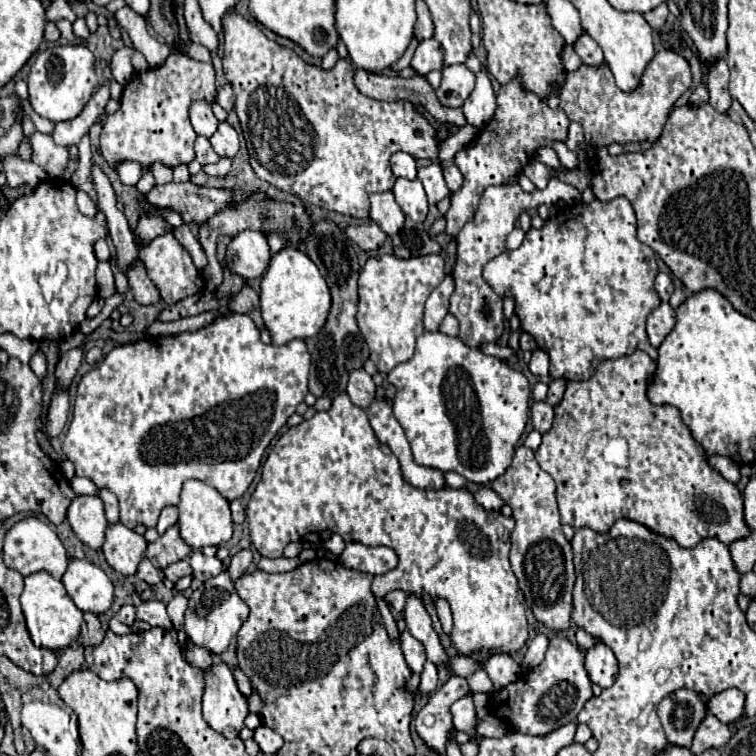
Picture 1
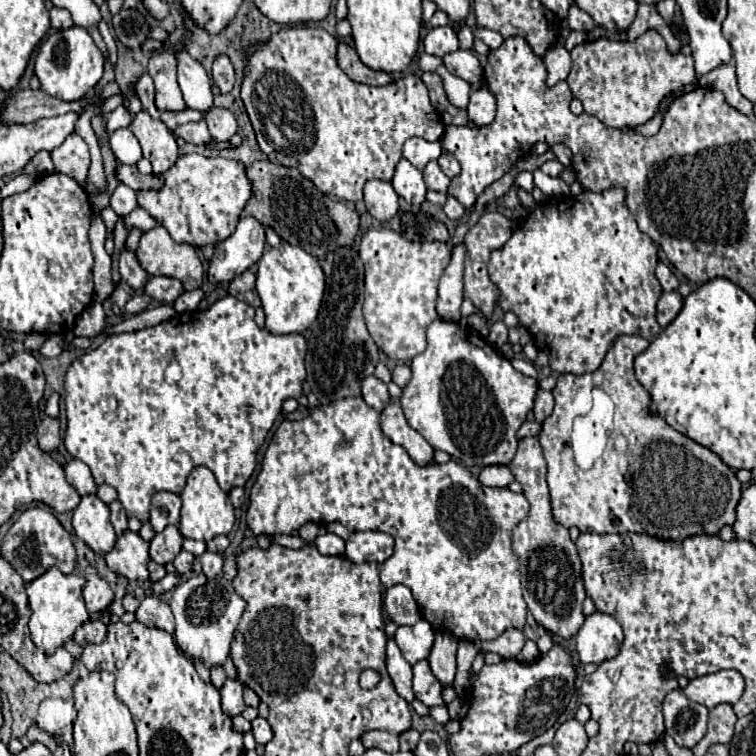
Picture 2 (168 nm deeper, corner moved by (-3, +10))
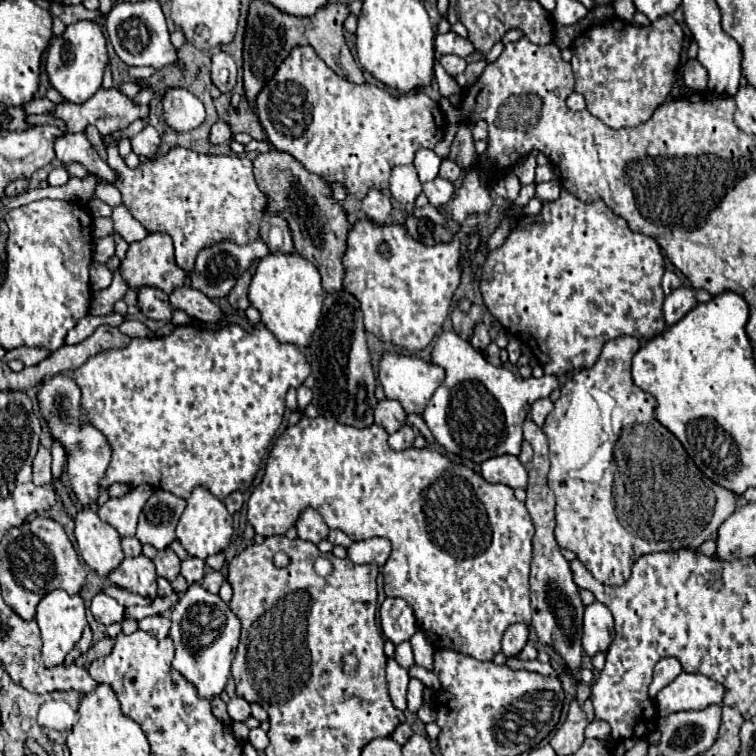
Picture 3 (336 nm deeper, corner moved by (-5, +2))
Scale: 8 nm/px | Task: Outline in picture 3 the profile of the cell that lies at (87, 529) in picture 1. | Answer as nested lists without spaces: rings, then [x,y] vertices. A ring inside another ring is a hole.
[[[90,508],[80,510],[74,522],[80,556],[100,576],[108,576],[124,560],[120,534]]]

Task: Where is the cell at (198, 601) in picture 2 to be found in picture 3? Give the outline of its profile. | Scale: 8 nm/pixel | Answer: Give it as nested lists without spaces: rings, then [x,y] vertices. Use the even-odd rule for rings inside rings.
[[[192,584],[180,596],[170,616],[172,616],[170,638],[174,640],[176,646],[172,666],[198,688],[198,694],[202,698],[210,700],[210,696],[218,696],[228,682],[230,664],[240,642],[240,618],[218,594],[204,590],[200,584]]]

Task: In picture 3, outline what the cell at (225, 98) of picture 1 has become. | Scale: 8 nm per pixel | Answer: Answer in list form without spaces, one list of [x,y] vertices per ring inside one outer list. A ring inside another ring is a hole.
[[[214,50],[212,52],[212,84],[222,92],[232,92],[236,86],[236,78],[238,78],[238,70],[236,63],[230,54],[222,52],[222,50]]]

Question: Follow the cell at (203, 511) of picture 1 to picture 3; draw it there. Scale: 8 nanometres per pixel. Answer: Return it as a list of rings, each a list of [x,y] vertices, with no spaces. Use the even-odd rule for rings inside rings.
[[[196,486],[192,490],[190,498],[186,500],[186,510],[180,516],[180,522],[178,522],[178,528],[176,528],[176,536],[178,536],[180,544],[186,548],[186,552],[190,556],[196,556],[196,558],[204,560],[210,554],[222,552],[230,544],[232,532],[234,532],[232,514],[226,510],[224,502],[218,500],[208,488]]]

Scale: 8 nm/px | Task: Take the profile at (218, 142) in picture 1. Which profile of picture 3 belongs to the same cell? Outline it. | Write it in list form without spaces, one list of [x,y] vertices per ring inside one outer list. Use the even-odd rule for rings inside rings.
[[[218,120],[218,122],[212,126],[212,130],[210,130],[210,142],[212,142],[212,144],[224,144],[224,142],[228,142],[230,138],[232,138],[230,126],[228,126],[226,122]]]

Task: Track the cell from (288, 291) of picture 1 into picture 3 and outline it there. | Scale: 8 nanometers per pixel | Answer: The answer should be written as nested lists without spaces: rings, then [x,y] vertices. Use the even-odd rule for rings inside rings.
[[[268,254],[258,262],[250,284],[250,302],[260,312],[262,324],[276,336],[278,342],[308,346],[320,318],[326,290],[320,282],[320,272],[300,254]]]

